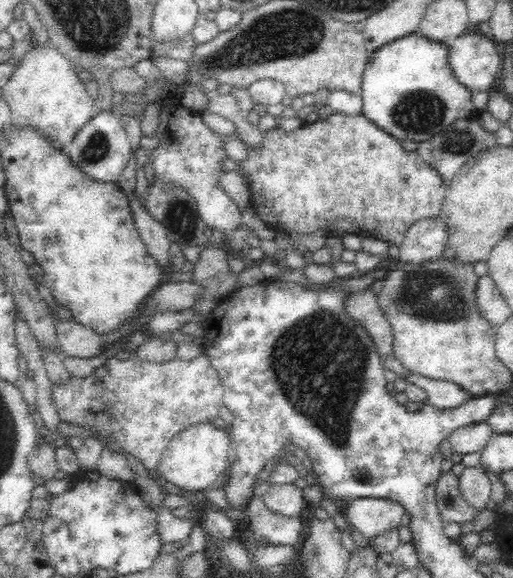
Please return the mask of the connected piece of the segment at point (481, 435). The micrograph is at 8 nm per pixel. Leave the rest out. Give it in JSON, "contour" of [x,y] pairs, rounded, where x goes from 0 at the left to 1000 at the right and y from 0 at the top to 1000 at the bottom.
{"contour":[[[949,728],[899,737],[877,751],[873,761],[883,782],[912,785],[936,782],[965,747]]]}

